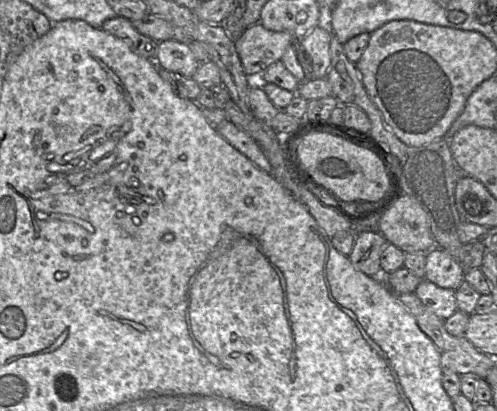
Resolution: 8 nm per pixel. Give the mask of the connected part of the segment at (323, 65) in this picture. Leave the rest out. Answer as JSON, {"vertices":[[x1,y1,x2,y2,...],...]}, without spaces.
{"vertices":[[320,23,300,40,310,58,314,78,326,78,330,67,331,31,326,23]]}

